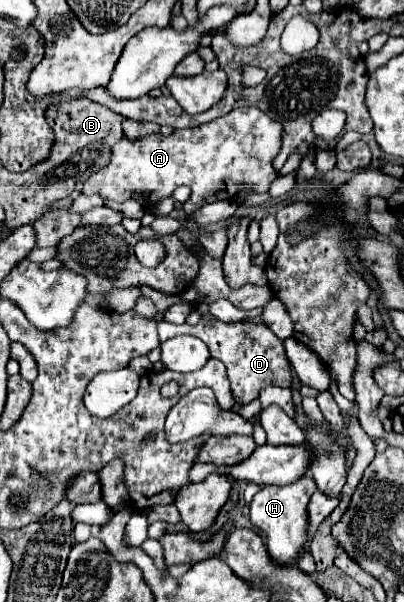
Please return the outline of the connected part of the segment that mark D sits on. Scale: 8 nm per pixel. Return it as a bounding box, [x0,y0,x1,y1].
[158,313,290,403]

